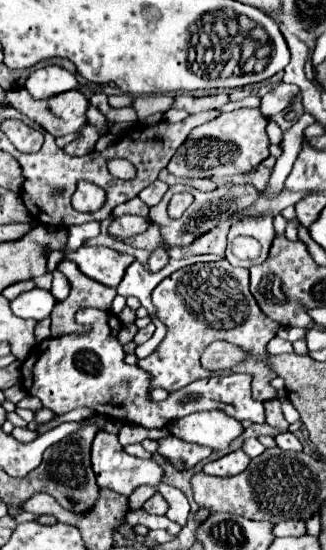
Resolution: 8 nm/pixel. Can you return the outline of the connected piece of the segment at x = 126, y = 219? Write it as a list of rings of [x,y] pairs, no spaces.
[[[119,216],[109,224],[109,234],[119,234],[123,238],[141,234],[149,226],[147,218],[141,216]]]

